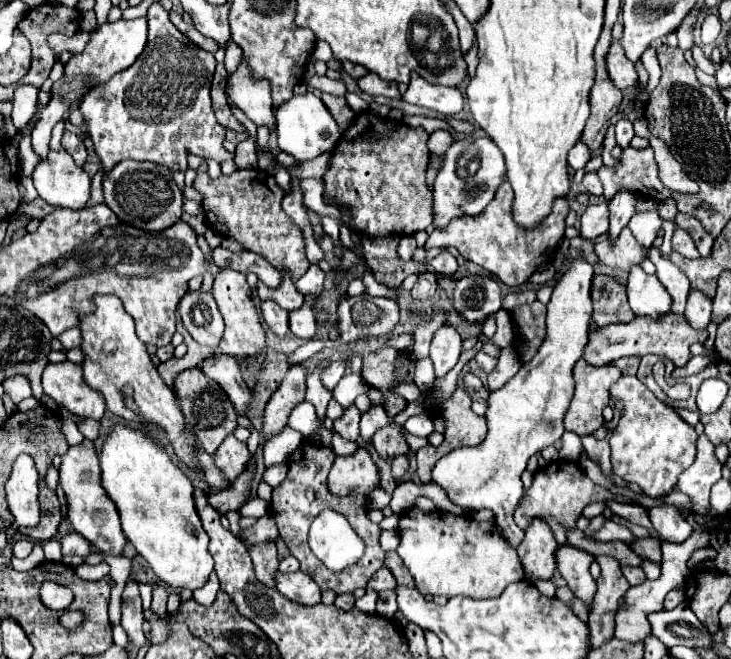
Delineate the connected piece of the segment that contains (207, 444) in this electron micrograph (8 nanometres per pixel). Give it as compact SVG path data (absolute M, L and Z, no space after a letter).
M190 368L190 370L184 370L182 374L178 374L174 380L174 388L176 388L178 402L180 402L180 408L184 412L188 430L198 438L198 442L202 444L202 448L208 454L214 454L216 448L220 446L220 442L226 436L230 436L238 426L234 404L220 390L220 386L216 386L216 382L208 382L208 378L204 378L200 368Z

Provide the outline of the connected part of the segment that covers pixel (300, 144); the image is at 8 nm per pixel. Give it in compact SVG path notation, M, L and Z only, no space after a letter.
M306 92L302 96L292 96L284 104L278 106L276 110L276 140L278 148L284 150L286 154L294 156L296 160L312 160L326 150L332 150L332 146L340 140L342 133L324 102L314 96L312 92Z

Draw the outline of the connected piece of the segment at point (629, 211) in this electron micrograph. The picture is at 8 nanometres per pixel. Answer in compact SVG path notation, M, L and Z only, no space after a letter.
M622 190L608 202L610 210L610 240L616 240L620 230L628 224L632 214L636 212L636 202L638 194L632 194L632 190Z

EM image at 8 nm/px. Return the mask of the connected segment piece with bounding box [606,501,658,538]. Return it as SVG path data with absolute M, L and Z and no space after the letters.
M606 501L608 508L615 514L622 516L632 523L646 528L652 537L658 538L658 534L650 522L647 510L641 505L621 504L615 501Z

